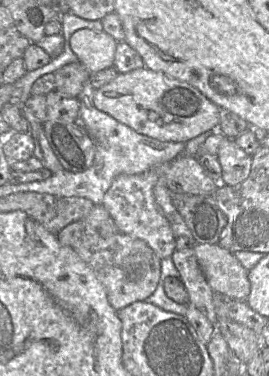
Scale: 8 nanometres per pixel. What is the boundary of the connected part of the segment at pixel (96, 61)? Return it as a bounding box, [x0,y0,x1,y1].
[70,29,117,73]

